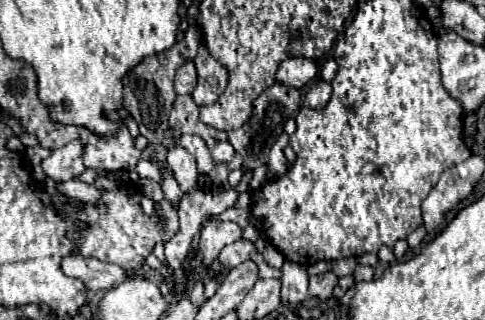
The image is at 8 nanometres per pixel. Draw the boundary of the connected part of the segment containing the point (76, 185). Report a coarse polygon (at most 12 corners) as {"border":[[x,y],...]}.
{"border":[[79,178],[57,184],[63,194],[103,206],[103,192]]}

